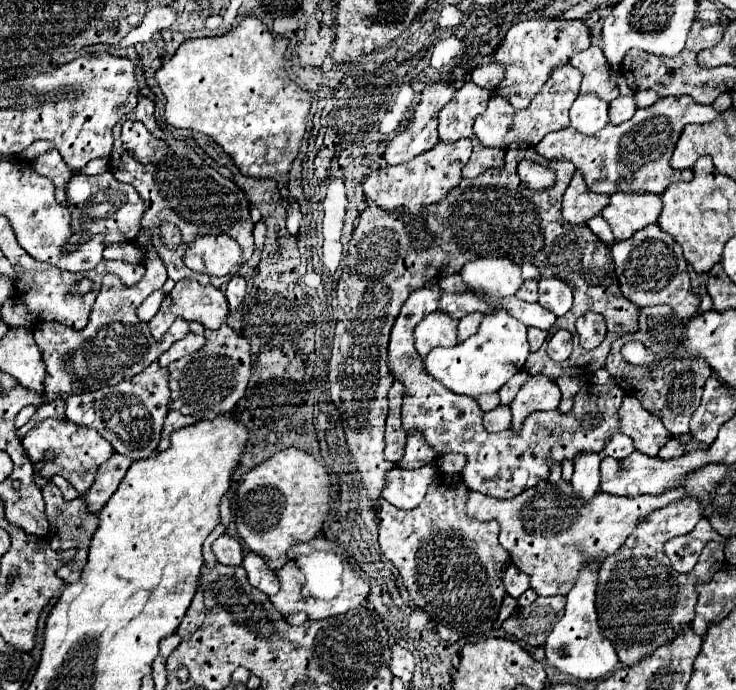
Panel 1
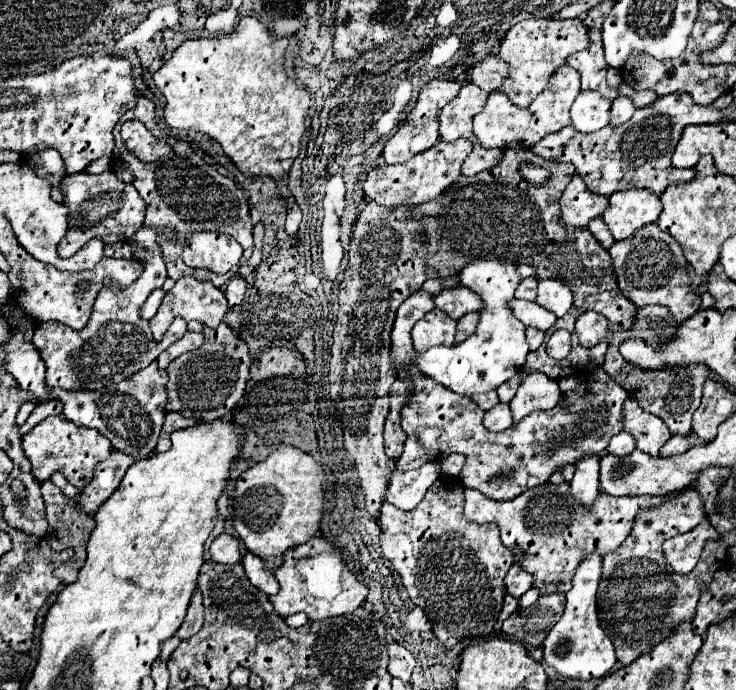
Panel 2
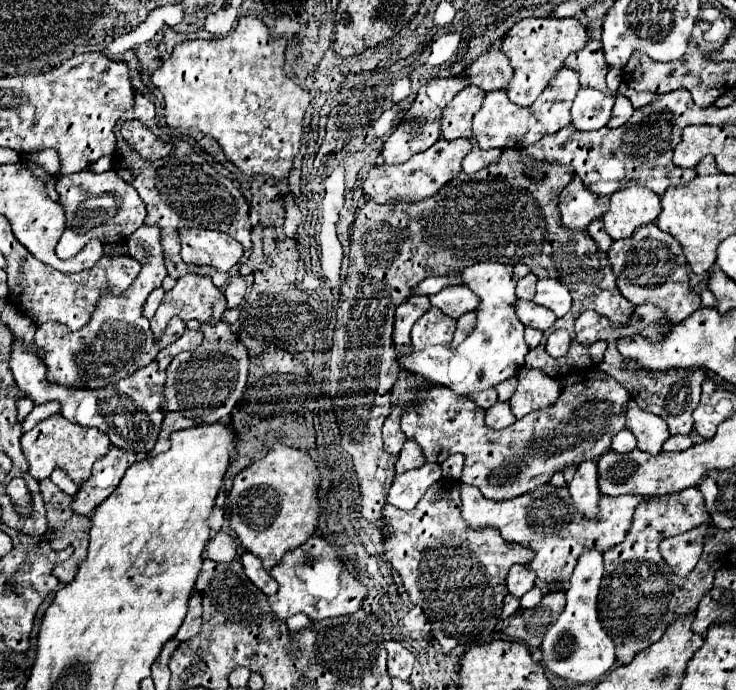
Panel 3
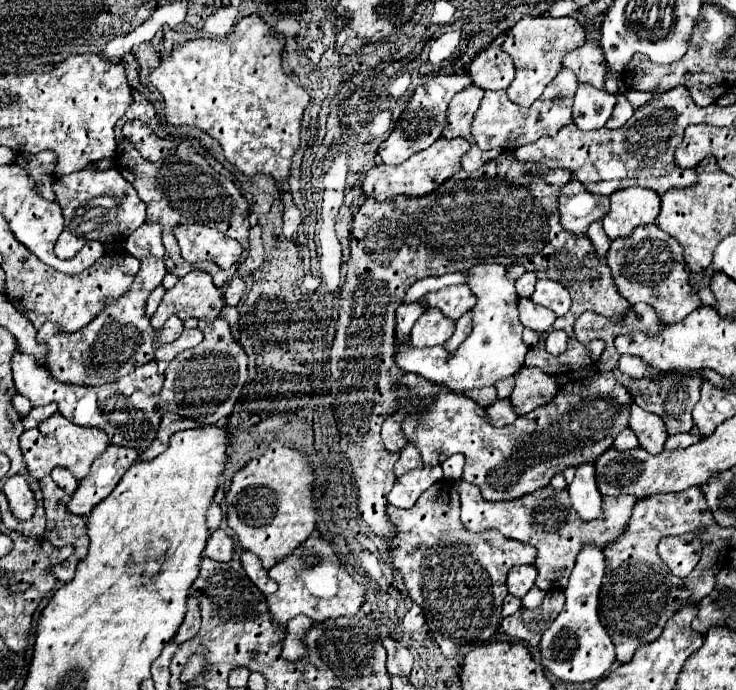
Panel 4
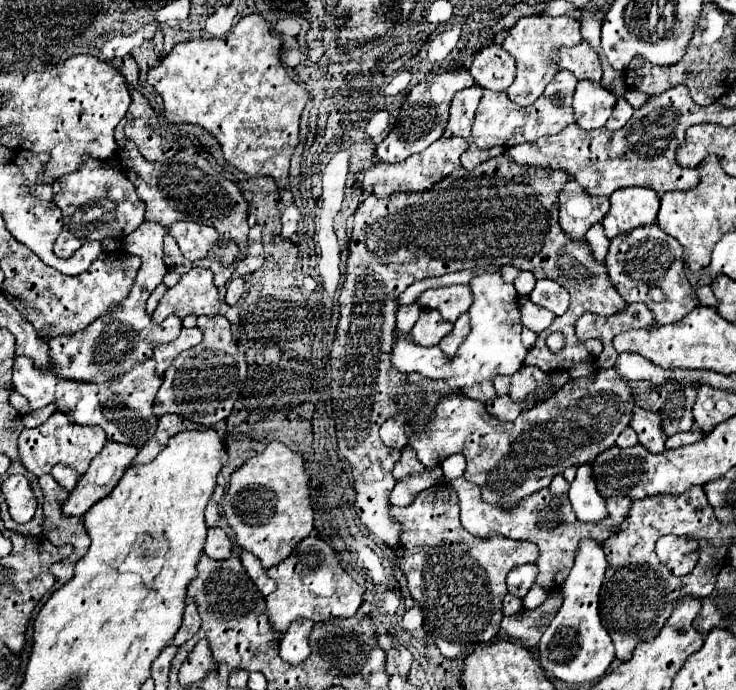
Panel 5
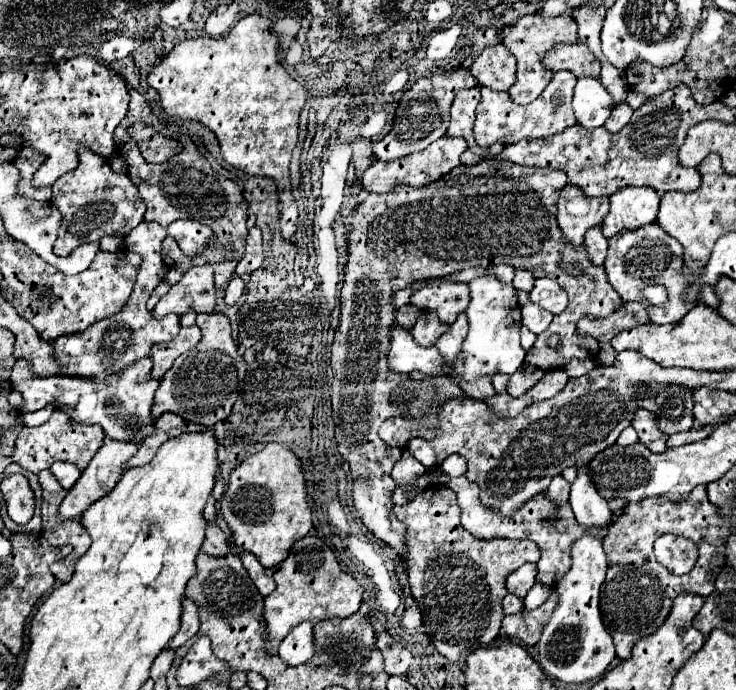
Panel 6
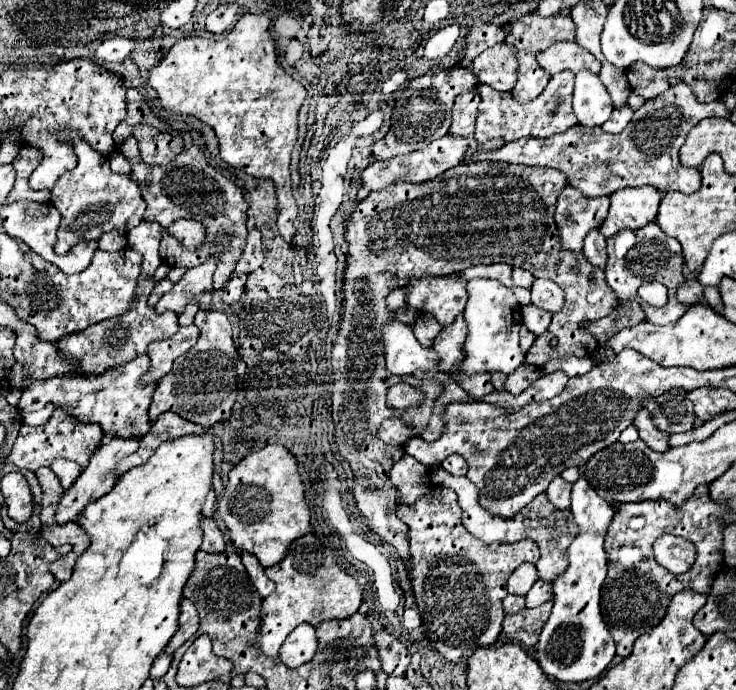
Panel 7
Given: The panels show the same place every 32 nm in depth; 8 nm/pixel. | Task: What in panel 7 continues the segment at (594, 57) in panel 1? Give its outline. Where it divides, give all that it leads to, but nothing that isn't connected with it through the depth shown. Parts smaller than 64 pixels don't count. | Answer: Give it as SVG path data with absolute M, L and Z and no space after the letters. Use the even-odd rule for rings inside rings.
M556 42L550 48L546 48L544 52L538 54L538 64L550 74L554 76L556 72L562 70L570 70L570 72L578 72L578 70L592 70L598 72L600 70L600 62L580 44L576 42Z

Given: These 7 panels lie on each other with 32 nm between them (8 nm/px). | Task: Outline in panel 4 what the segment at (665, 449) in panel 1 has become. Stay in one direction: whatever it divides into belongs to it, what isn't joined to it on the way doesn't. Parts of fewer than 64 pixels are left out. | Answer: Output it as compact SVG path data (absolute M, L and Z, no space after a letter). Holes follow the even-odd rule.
M696 432L674 434L674 436L668 436L664 448L666 448L666 450L678 450L678 448L686 448L686 446L690 446L690 444L694 444L694 442L698 442L698 440L700 440L700 434L696 434Z

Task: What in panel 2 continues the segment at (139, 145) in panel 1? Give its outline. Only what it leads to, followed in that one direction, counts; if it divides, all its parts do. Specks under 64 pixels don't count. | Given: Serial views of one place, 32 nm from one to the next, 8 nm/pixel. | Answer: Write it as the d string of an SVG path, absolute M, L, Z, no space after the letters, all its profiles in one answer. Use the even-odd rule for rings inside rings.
M136 120L124 122L120 132L122 140L126 142L126 148L130 148L142 162L156 162L172 150L170 144L158 140L144 124Z

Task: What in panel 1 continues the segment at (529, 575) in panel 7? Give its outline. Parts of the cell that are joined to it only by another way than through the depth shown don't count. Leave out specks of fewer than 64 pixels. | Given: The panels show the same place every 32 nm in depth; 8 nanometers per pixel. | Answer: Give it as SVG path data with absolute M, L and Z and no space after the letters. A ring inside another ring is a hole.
M514 564L504 572L504 586L506 586L506 592L514 598L520 598L524 590L530 588L530 576L520 572Z

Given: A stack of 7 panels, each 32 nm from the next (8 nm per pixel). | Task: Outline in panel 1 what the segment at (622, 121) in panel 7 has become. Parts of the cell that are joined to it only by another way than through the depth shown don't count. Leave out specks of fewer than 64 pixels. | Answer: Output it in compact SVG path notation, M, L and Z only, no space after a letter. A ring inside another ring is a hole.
M618 96L610 102L610 122L622 124L636 112L636 102L632 96Z

